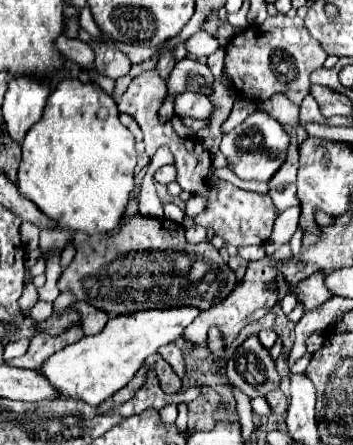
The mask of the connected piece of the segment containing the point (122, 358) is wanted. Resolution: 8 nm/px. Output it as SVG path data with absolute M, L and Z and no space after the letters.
M180 307L180 309L154 309L140 311L136 315L112 317L104 331L94 337L84 337L78 343L64 347L42 363L36 371L48 379L58 399L76 399L88 405L100 405L104 399L112 397L122 389L138 371L148 355L154 355L158 347L172 343L182 331L198 317L200 309Z

